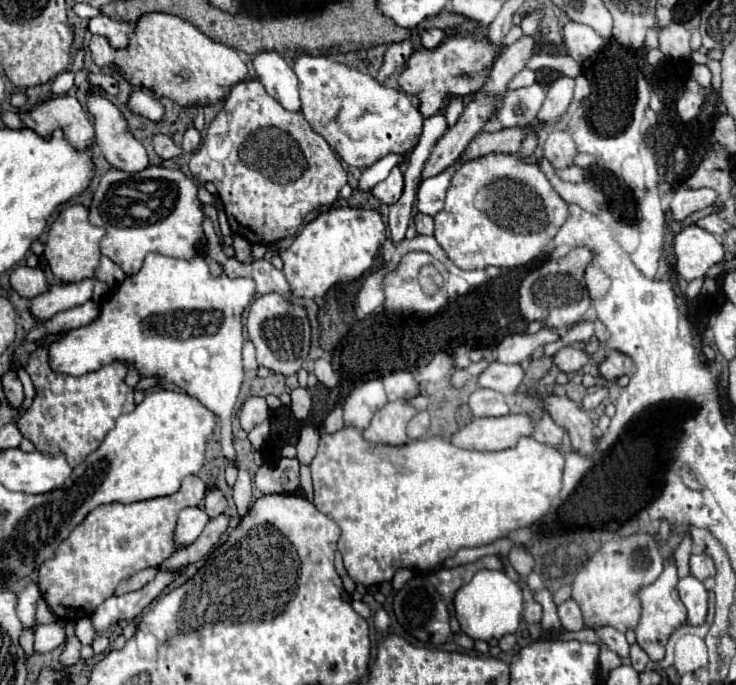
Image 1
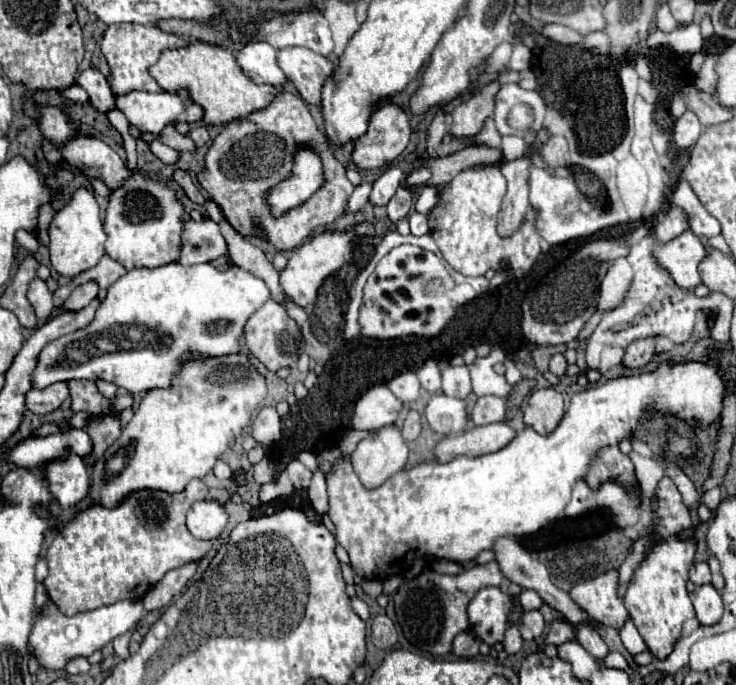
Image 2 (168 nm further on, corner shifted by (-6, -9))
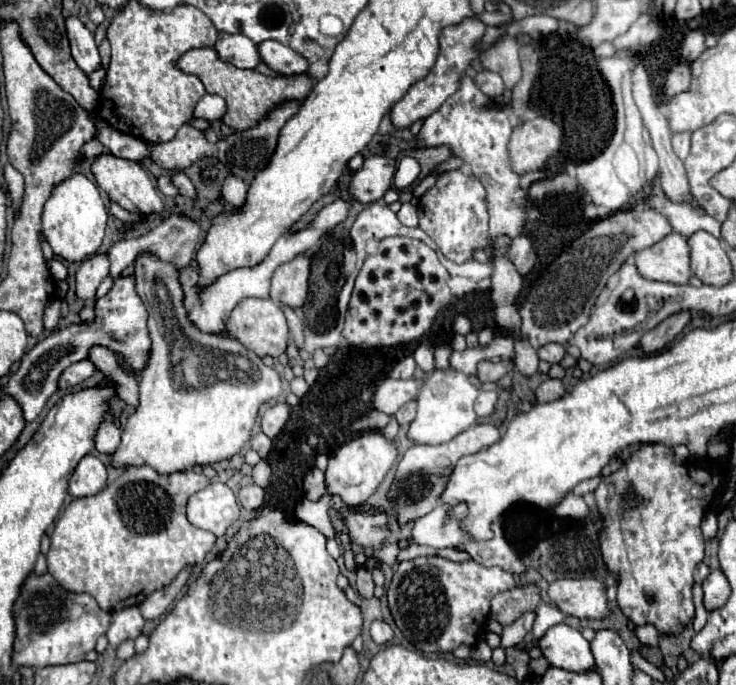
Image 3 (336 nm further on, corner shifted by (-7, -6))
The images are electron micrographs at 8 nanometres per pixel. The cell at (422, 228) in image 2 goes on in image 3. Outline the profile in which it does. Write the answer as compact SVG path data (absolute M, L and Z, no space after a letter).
M401 204L401 210L397 212L397 218L405 226L417 226L417 208L413 204Z

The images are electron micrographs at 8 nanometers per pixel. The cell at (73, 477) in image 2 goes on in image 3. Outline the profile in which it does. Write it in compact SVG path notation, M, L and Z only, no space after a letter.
M87 454L75 468L69 480L69 494L73 498L95 496L107 486L107 466L93 454Z

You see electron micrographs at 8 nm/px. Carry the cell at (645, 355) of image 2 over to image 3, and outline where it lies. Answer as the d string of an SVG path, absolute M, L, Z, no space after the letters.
M687 310L677 312L677 314L671 314L667 320L663 320L661 324L657 324L653 330L649 330L649 332L643 334L641 348L647 354L665 348L687 326L689 320L691 320L691 312L687 312Z

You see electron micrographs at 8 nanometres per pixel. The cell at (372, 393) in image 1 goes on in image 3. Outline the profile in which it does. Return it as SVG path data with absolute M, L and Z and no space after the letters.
M385 378L373 394L373 408L385 414L395 414L403 404L417 398L421 386L423 386L423 380L419 378L411 378L411 380Z

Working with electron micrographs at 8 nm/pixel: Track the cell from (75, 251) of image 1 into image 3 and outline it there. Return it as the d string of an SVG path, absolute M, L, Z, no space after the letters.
M71 174L67 180L55 186L53 194L43 206L43 234L53 252L69 262L83 260L95 254L105 236L107 210L97 186L85 174Z

